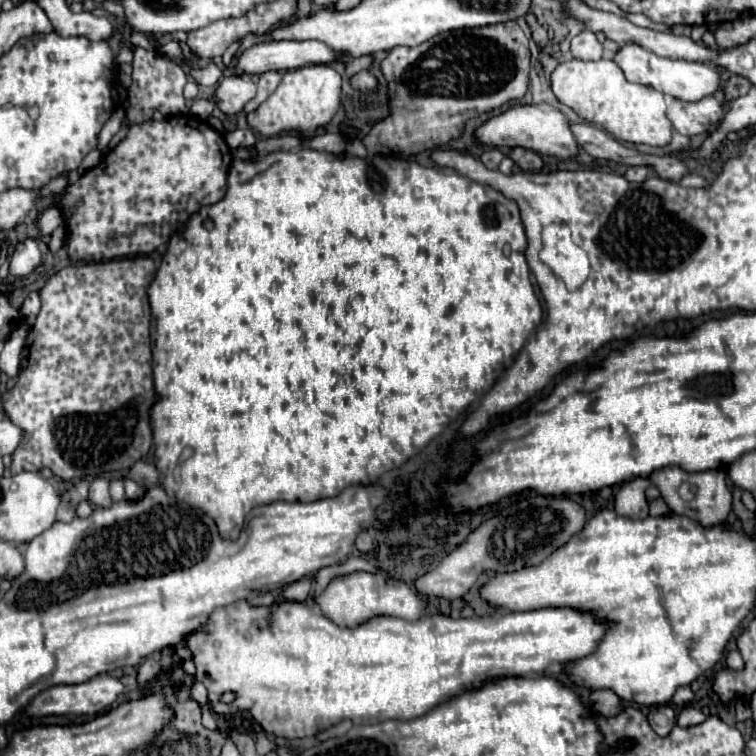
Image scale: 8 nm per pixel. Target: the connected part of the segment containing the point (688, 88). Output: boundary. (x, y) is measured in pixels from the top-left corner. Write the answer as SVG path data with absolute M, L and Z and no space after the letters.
M623 44L617 50L617 54L613 56L613 62L623 70L625 78L629 82L651 86L651 88L655 88L655 90L659 90L663 94L669 94L673 98L687 100L687 102L701 100L701 98L705 98L709 94L715 94L721 88L719 74L717 74L717 70L713 66L707 66L707 64L701 64L701 62L661 58L661 56L655 56L649 50L643 50L637 44Z

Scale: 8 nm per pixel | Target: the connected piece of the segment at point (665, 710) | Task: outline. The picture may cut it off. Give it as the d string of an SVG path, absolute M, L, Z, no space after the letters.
M657 706L653 712L649 712L649 724L659 736L667 736L671 728L675 726L675 712L671 706Z

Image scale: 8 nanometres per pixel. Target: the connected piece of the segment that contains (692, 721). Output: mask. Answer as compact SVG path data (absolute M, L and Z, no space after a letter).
M683 708L679 718L677 718L677 724L679 726L695 726L695 724L701 724L707 716L699 710L699 708Z

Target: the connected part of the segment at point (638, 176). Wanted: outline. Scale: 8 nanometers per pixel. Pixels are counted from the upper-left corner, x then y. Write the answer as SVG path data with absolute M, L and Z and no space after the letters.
M629 166L625 178L629 178L631 182L643 182L651 170L653 170L651 166Z

